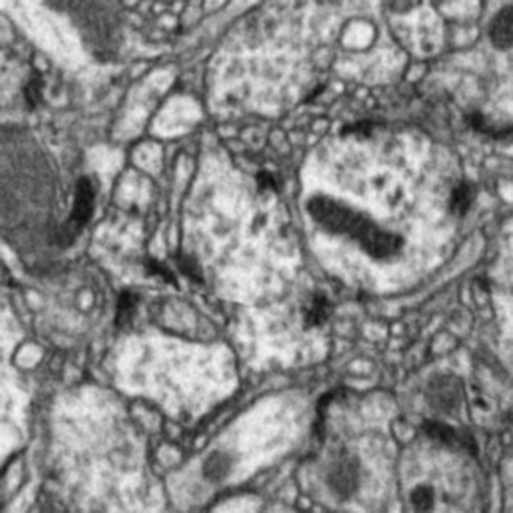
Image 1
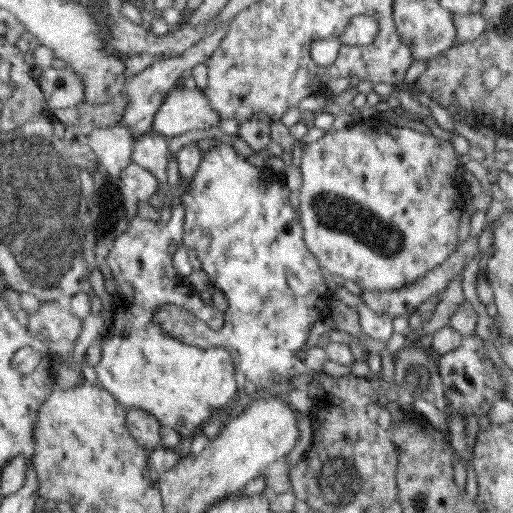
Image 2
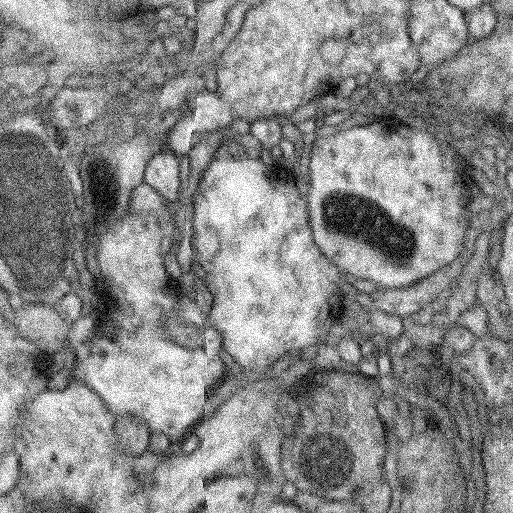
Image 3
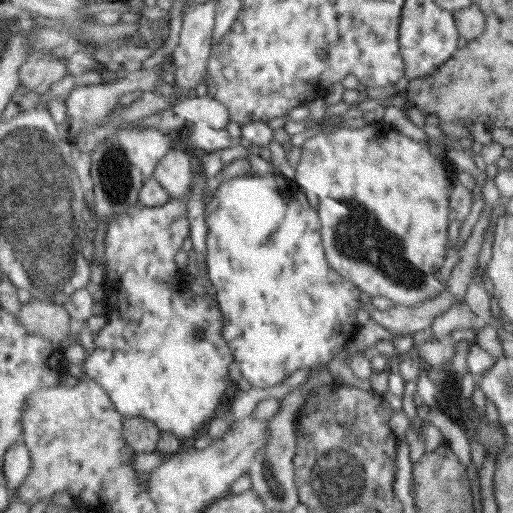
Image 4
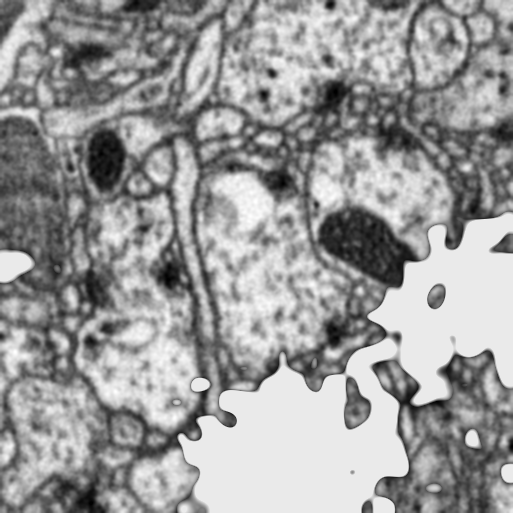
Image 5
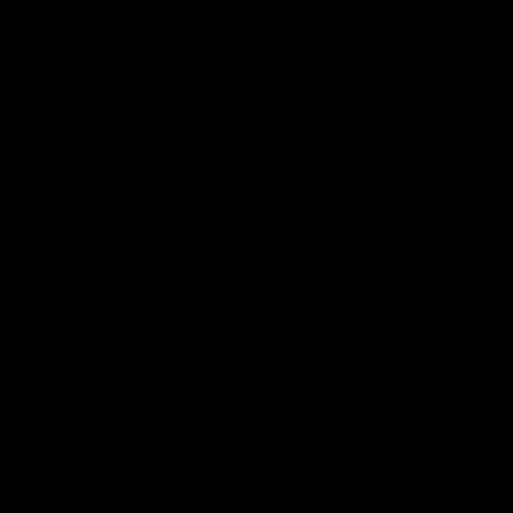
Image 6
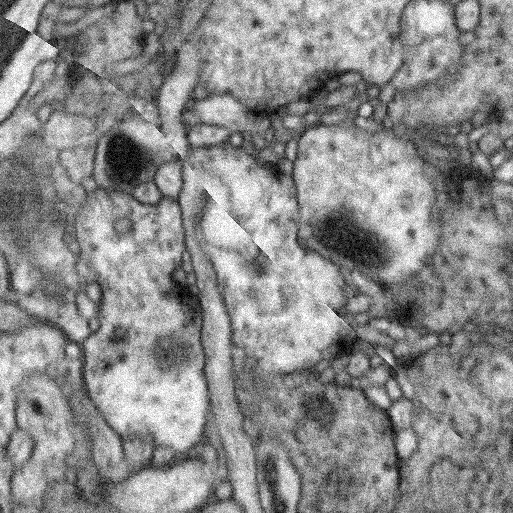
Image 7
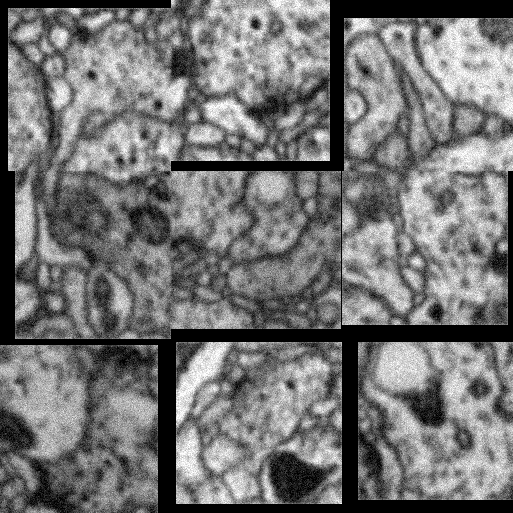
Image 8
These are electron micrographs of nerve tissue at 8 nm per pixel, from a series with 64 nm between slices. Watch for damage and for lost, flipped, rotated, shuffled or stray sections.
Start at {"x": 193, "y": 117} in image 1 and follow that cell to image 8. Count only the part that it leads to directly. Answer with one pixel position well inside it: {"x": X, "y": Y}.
{"x": 227, "y": 111}

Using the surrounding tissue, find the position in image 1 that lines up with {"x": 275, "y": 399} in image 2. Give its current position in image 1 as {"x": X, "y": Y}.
{"x": 278, "y": 395}

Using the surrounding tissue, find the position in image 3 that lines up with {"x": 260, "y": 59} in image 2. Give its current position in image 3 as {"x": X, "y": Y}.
{"x": 270, "y": 58}

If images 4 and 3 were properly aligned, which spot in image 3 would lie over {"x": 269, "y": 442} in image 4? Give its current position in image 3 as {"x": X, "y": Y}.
{"x": 257, "y": 425}

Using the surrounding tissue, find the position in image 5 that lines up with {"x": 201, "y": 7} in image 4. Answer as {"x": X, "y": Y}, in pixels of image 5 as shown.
{"x": 212, "y": 14}

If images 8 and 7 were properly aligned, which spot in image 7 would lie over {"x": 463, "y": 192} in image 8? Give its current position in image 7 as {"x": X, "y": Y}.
{"x": 139, "y": 221}

